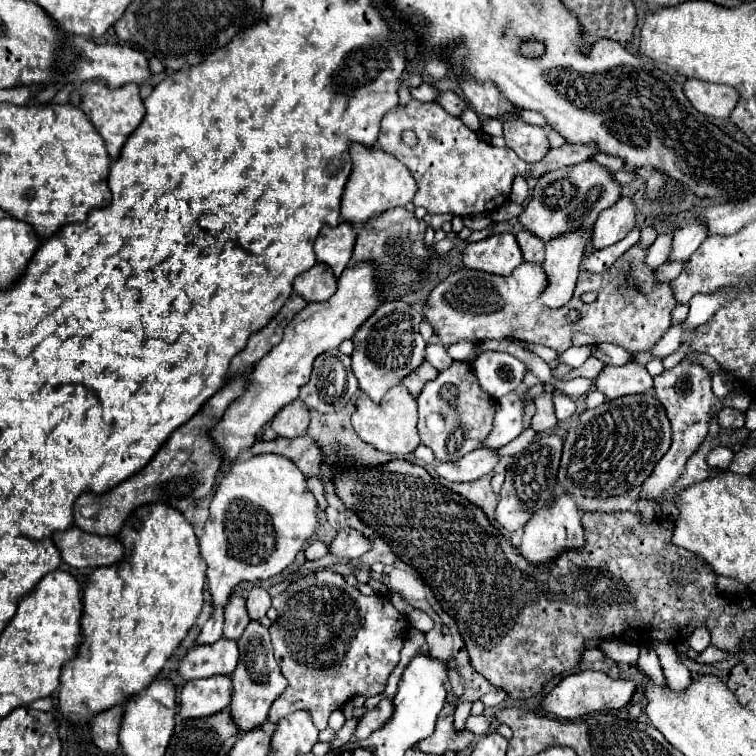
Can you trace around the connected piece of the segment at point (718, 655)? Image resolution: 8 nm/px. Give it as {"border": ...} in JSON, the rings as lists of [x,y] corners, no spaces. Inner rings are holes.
{"border":[[[710,645],[696,658],[694,658],[694,660],[700,663],[712,664],[716,661],[730,659],[730,657],[734,657],[733,653],[719,650],[716,647]]]}

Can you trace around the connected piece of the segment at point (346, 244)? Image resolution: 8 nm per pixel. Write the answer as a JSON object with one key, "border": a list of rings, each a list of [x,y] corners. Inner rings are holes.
{"border":[[[346,221],[340,223],[338,227],[328,227],[328,225],[322,227],[318,239],[314,241],[314,253],[318,261],[326,263],[336,279],[342,275],[344,267],[352,257],[354,241],[356,241],[356,231]]]}

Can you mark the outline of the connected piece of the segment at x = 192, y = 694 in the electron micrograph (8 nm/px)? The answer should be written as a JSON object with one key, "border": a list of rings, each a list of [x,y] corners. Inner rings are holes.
{"border":[[[226,675],[186,683],[180,693],[180,717],[196,719],[220,713],[228,707],[230,697],[232,697],[232,683],[230,677]]]}

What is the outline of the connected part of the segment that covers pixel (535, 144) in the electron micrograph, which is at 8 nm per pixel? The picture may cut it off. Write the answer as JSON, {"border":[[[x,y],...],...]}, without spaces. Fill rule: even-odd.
{"border":[[[520,117],[504,123],[506,145],[526,163],[536,163],[548,153],[548,137],[542,127],[528,125]]]}

